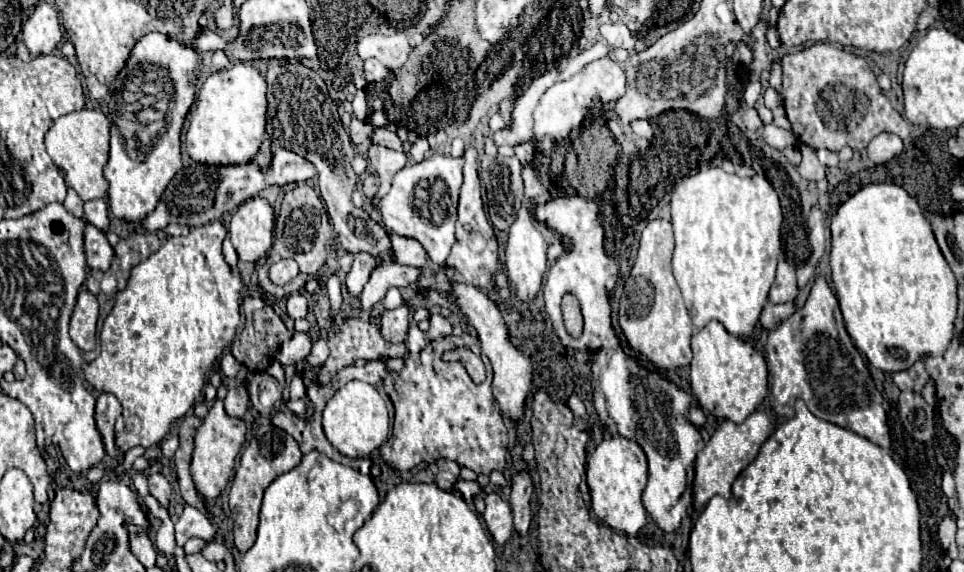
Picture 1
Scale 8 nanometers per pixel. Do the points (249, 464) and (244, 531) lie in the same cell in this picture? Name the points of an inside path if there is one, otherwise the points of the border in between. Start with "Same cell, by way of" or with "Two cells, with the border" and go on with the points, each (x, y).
Same cell, by way of (253, 467), (246, 511)

